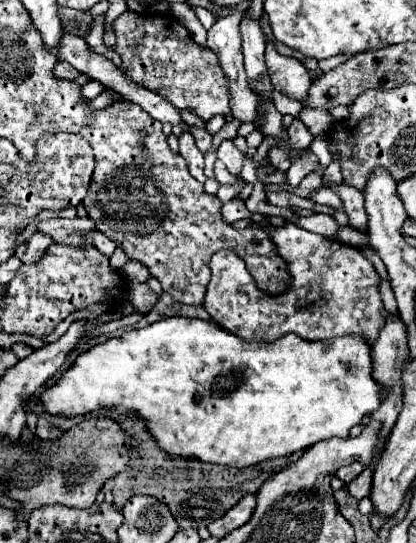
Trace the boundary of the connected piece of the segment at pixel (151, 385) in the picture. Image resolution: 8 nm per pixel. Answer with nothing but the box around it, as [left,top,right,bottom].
[41,317,381,467]

